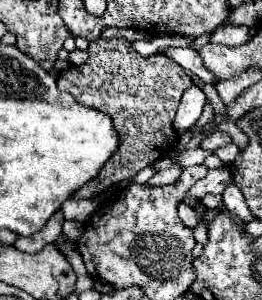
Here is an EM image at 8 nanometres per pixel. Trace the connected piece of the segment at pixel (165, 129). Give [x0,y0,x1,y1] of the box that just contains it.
[58,37,192,199]

